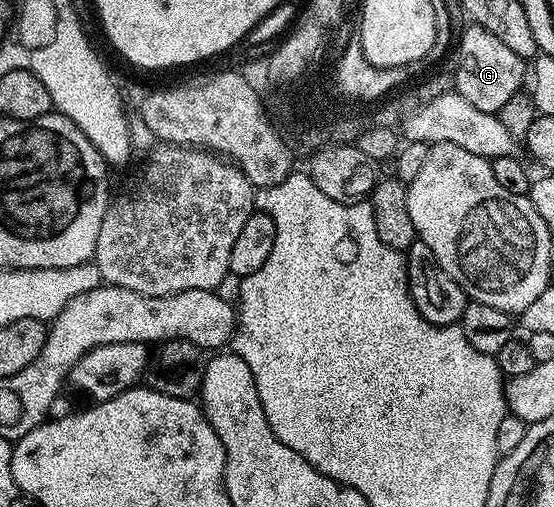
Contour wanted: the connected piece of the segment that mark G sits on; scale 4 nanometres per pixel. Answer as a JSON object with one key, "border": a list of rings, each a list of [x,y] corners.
{"border":[[[466,25],[465,29],[460,31],[457,42],[457,67],[451,70],[453,75],[453,84],[456,93],[463,96],[463,100],[475,104],[479,112],[496,114],[511,100],[511,96],[522,93],[524,84],[527,82],[527,62],[520,58],[503,40],[491,36],[487,28]]]}

